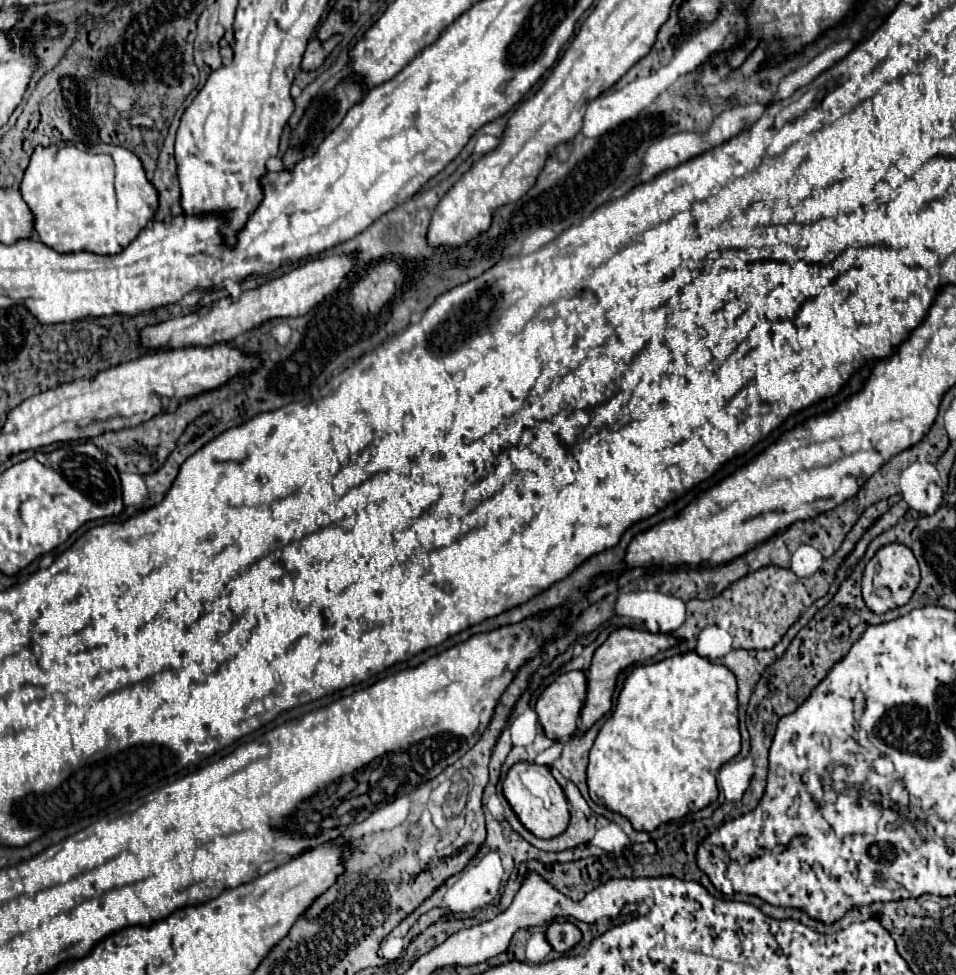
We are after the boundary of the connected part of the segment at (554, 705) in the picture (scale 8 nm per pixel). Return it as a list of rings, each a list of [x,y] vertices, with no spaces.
[[[583,671],[559,675],[537,699],[535,711],[549,739],[571,737],[577,731],[579,711],[585,701],[587,679]]]

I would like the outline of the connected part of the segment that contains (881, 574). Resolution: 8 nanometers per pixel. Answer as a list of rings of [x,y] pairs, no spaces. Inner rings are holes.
[[[891,543],[881,547],[873,559],[867,563],[865,573],[863,573],[863,581],[861,581],[861,591],[863,591],[863,601],[871,611],[889,611],[895,607],[905,605],[913,591],[919,585],[919,565],[917,559],[913,557],[911,549],[901,545],[901,543]]]

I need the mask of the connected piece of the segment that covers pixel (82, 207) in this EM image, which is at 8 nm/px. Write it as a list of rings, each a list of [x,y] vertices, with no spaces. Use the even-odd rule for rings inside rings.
[[[75,143],[37,147],[25,171],[21,195],[35,213],[35,231],[39,239],[59,253],[91,251],[97,255],[117,255],[149,225],[159,209],[157,187],[147,179],[141,159],[125,147],[111,147],[107,153],[87,153]]]

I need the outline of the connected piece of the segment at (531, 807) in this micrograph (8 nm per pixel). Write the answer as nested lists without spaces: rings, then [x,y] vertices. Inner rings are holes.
[[[515,763],[515,765],[509,769],[509,773],[507,773],[505,781],[503,781],[503,795],[505,795],[505,799],[509,801],[511,809],[513,809],[515,815],[519,817],[519,821],[521,821],[535,837],[551,839],[551,837],[555,837],[555,835],[561,835],[561,833],[567,829],[567,825],[569,825],[569,805],[567,805],[567,799],[565,799],[565,793],[563,793],[563,789],[561,789],[561,785],[551,777],[551,803],[549,803],[549,807],[545,807],[543,801],[537,799],[537,797],[533,797],[531,791],[529,791],[529,789],[523,785],[523,781],[521,781],[521,773],[527,771],[527,769],[533,769],[533,771],[539,771],[539,773],[549,773],[547,767],[539,767],[539,765],[535,765],[535,763]]]

